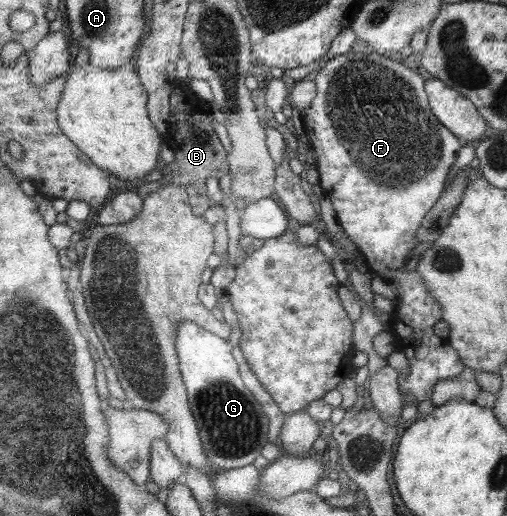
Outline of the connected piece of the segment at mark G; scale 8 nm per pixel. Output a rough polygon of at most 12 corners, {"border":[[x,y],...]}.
{"border":[[182,319],[175,348],[212,468],[252,464],[268,419],[230,345]]}

